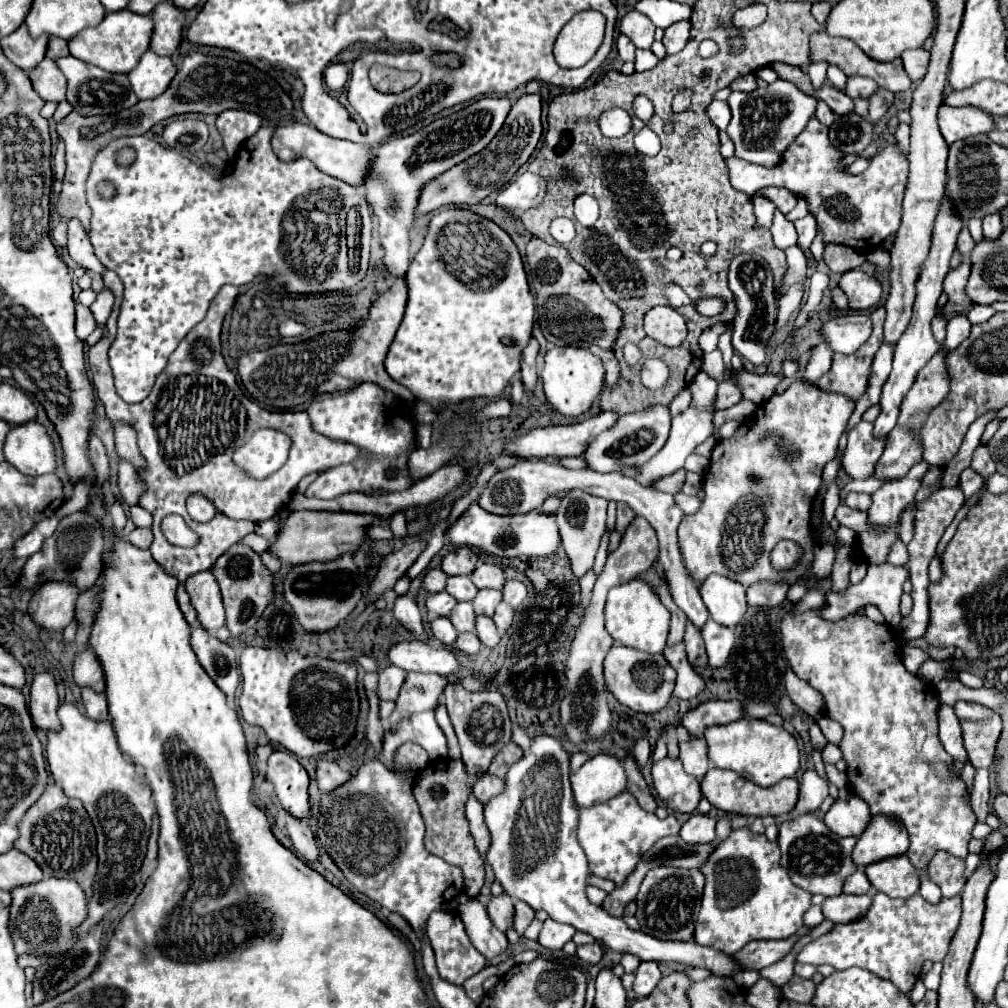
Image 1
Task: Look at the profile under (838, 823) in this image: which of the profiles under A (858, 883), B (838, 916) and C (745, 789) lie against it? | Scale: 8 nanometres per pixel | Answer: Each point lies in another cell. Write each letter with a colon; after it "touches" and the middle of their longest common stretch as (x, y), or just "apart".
A: apart
B: apart
C: apart

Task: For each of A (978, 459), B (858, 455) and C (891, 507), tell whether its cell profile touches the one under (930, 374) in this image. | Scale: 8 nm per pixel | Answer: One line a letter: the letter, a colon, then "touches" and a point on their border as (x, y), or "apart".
A: apart
B: touches (880, 457)
C: touches (908, 471)

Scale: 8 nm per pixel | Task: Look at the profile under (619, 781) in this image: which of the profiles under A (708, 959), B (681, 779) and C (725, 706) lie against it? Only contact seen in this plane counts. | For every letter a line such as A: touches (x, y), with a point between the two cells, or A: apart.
A: touches (571, 789)
B: apart
C: apart

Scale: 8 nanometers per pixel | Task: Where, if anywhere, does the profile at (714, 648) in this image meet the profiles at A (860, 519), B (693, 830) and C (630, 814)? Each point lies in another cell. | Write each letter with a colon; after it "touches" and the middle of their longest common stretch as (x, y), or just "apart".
A: apart
B: apart
C: apart

